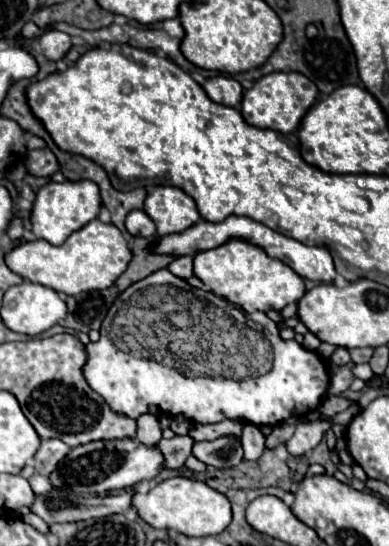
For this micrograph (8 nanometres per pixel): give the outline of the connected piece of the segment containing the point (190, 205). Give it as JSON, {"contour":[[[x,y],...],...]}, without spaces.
{"contour":[[[154,186],[144,202],[144,212],[154,220],[158,234],[176,234],[200,220],[194,200],[176,186]]]}

